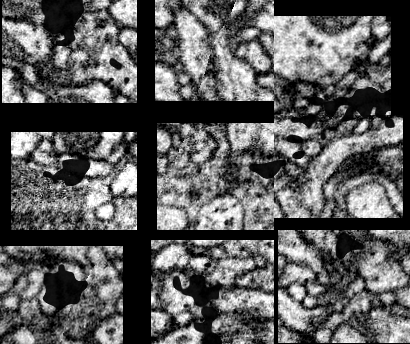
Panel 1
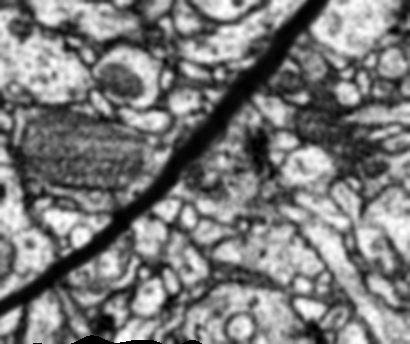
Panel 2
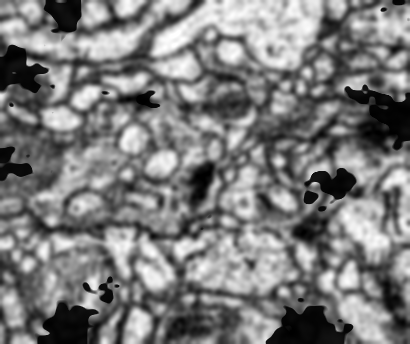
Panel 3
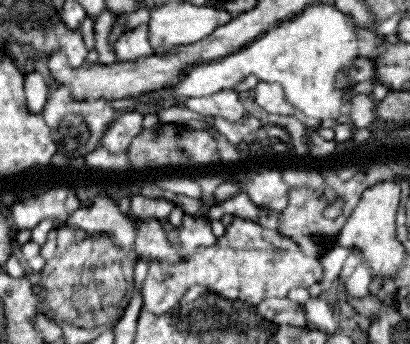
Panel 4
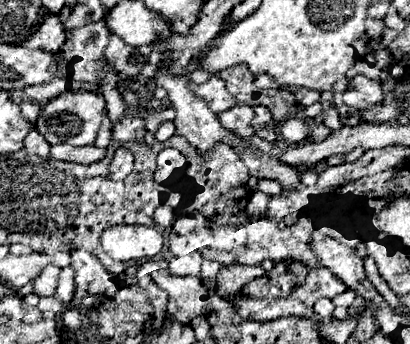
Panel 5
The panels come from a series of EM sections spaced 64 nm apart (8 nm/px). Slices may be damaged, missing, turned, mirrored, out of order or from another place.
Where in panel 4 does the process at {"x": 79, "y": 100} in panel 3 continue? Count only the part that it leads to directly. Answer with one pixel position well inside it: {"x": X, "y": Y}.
{"x": 120, "y": 133}

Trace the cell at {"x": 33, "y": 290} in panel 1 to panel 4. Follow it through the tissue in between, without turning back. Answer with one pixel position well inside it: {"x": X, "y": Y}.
{"x": 40, "y": 234}

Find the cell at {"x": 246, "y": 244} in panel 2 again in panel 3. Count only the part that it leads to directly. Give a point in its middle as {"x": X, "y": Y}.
{"x": 250, "y": 263}

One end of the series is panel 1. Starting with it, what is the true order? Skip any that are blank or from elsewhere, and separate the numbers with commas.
1, 5, 2, 3, 4

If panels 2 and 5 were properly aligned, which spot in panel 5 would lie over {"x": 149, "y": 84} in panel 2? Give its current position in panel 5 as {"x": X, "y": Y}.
{"x": 89, "y": 120}

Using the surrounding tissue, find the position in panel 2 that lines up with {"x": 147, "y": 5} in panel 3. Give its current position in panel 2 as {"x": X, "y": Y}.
{"x": 246, "y": 13}

